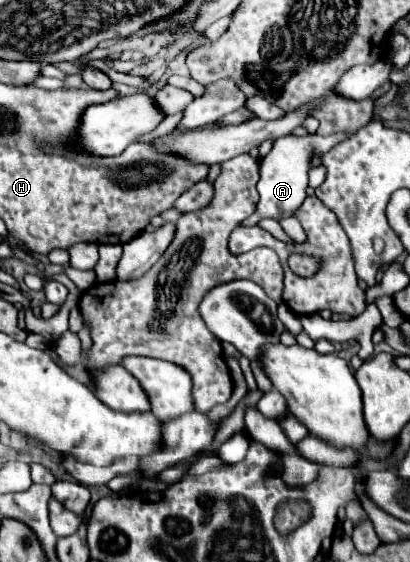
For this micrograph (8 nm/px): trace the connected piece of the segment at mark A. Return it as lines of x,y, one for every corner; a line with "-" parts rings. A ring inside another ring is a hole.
333,133
333,137
321,137
321,135
305,135
305,137
295,137
295,135
285,135
279,137
265,157
261,161
261,179
257,183
257,191
261,195
255,213
251,219
255,219
255,225
263,219
275,219
281,221
283,217
293,217
295,211
301,207
305,201
305,189
307,189
307,171
309,171
309,153
311,149
317,149
317,153
327,153
333,149
337,143
349,139
349,133

